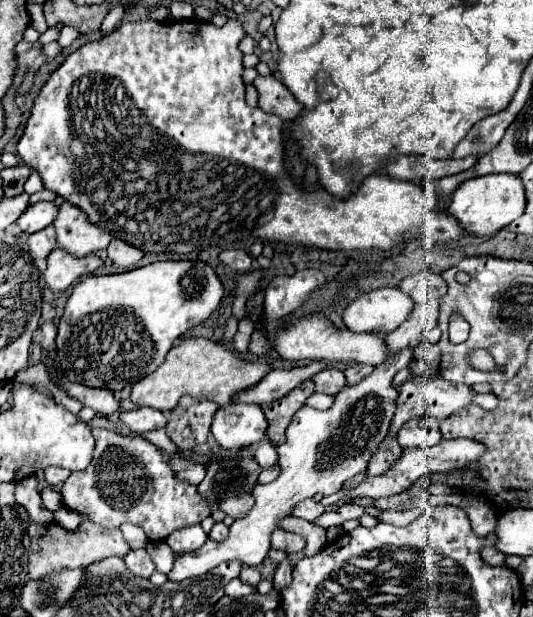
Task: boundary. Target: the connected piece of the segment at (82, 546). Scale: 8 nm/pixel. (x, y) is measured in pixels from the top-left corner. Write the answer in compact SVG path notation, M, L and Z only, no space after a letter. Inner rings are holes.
M85 521L77 527L77 533L71 533L59 525L29 525L31 537L31 553L29 553L29 577L39 579L47 573L57 573L63 567L77 569L93 565L95 561L103 561L107 557L125 557L129 551L129 543L125 541L121 529L105 529L95 525L93 521Z

